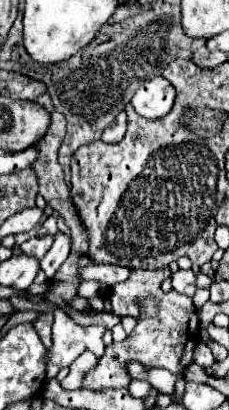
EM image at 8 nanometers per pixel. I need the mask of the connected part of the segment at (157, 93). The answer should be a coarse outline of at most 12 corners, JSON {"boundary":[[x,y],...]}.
{"boundary":[[163,76],[143,82],[131,104],[157,120],[171,110],[175,88]]}

